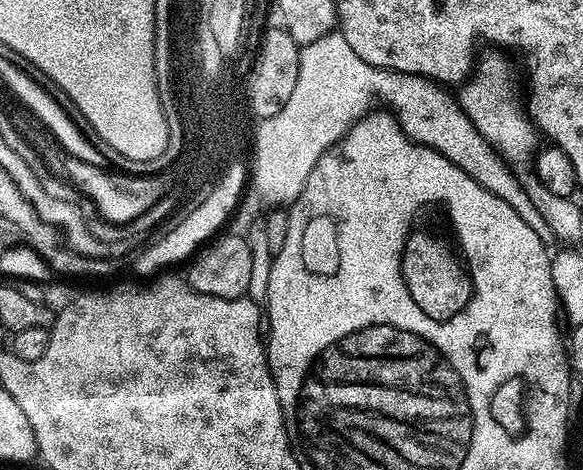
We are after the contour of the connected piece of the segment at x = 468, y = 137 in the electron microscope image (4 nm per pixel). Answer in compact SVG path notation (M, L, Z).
M340 31L323 35L323 39L315 39L315 43L300 46L300 50L299 79L295 79L295 91L291 91L291 99L287 99L287 103L283 103L283 111L258 120L252 136L251 187L253 183L254 191L267 204L273 205L269 207L292 206L303 191L319 158L347 132L354 122L365 116L371 107L369 101L381 96L389 100L391 105L389 107L395 110L397 122L412 141L418 141L420 145L431 147L435 151L439 151L439 155L451 159L451 163L455 163L455 167L467 171L467 175L471 175L471 179L475 179L475 183L479 183L479 187L487 187L487 191L491 191L491 195L499 195L499 199L503 199L503 203L509 204L518 213L519 219L523 219L523 223L527 223L527 227L531 227L531 231L535 231L535 235L539 235L539 239L546 247L554 244L555 238L551 227L547 227L543 215L539 215L539 211L535 211L535 201L532 201L527 195L522 178L517 178L512 173L514 170L511 168L510 162L506 161L501 154L496 153L491 147L491 143L487 143L487 139L483 139L483 135L479 135L479 131L475 131L475 123L471 123L471 119L467 119L467 115L461 110L460 100L454 94L452 97L449 94L452 92L448 88L432 81L430 77L420 77L414 73L396 73L390 69L376 69L363 59L359 59L359 55L355 55L351 43L347 43L347 39Z

